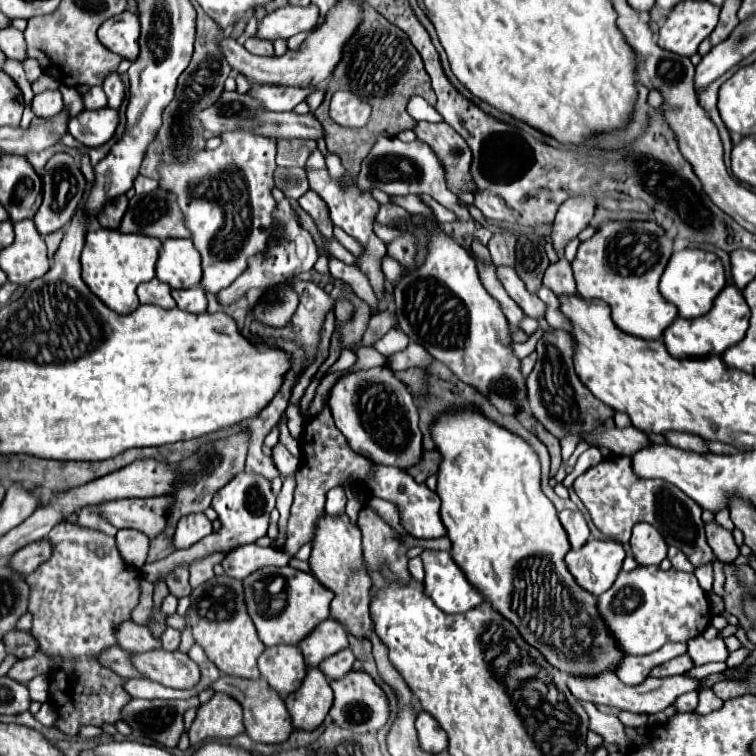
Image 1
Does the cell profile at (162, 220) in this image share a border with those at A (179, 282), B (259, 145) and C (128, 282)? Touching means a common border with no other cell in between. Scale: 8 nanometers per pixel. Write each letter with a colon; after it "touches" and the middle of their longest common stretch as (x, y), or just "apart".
A: touches (176, 237)
B: touches (178, 209)
C: touches (141, 234)

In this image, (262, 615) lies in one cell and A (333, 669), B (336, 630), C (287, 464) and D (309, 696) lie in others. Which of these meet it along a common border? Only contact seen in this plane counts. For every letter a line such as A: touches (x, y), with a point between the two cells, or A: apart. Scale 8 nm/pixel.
A: apart
B: touches (313, 629)
C: apart
D: apart

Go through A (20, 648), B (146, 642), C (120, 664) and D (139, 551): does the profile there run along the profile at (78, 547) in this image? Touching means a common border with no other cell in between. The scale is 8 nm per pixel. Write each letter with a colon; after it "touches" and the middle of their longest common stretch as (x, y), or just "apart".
A: touches (35, 640)
B: touches (115, 629)
C: touches (106, 666)
D: touches (122, 558)

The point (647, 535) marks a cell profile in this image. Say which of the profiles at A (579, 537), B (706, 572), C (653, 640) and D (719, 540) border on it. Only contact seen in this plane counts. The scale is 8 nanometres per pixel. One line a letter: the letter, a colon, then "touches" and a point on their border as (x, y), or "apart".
A: apart
B: apart
C: touches (648, 565)
D: apart

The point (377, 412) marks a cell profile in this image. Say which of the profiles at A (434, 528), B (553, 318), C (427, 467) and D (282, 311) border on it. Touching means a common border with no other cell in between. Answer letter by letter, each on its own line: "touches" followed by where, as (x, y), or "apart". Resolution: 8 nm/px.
A: touches (388, 464)
B: apart
C: touches (416, 462)
D: apart

